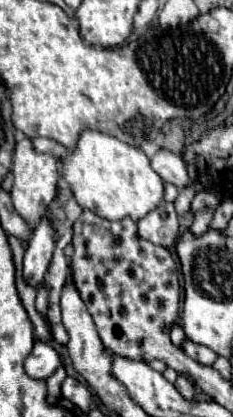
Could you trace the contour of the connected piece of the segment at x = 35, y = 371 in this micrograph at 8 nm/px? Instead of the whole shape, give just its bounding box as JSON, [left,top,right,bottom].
[25,341,63,379]

